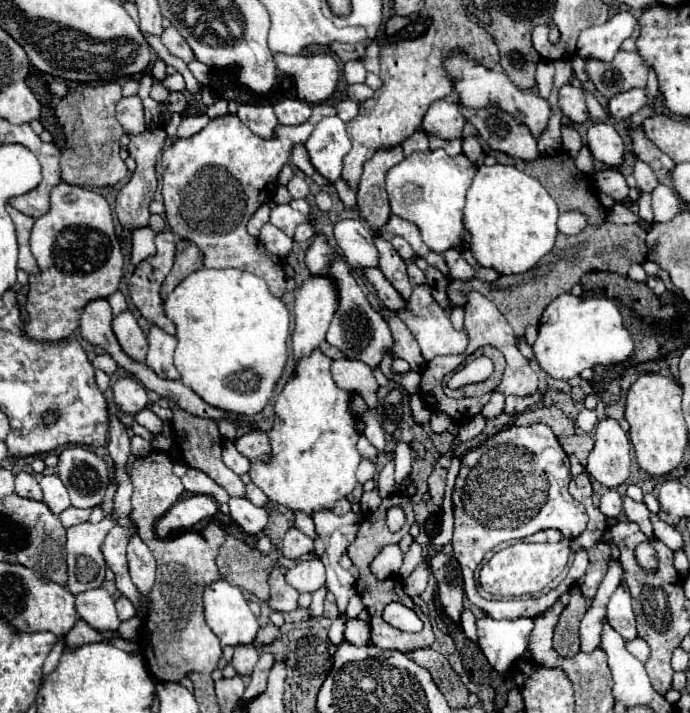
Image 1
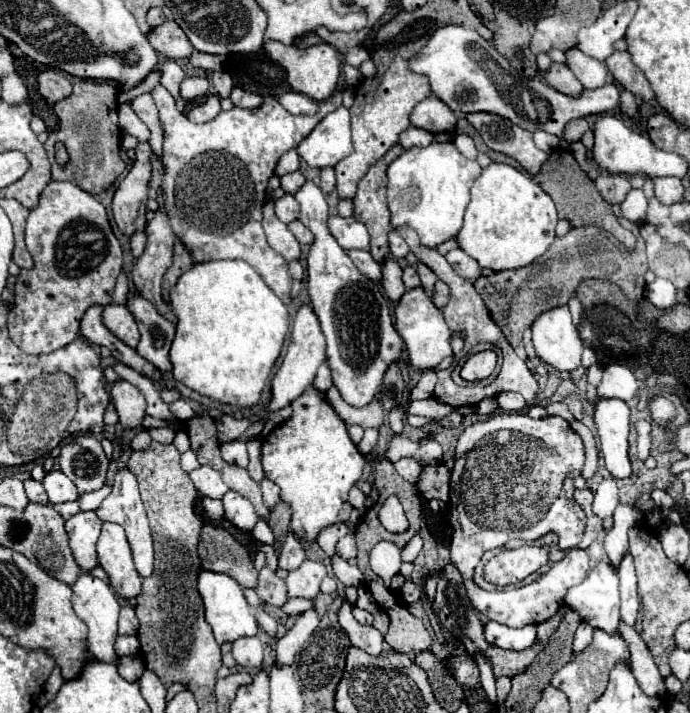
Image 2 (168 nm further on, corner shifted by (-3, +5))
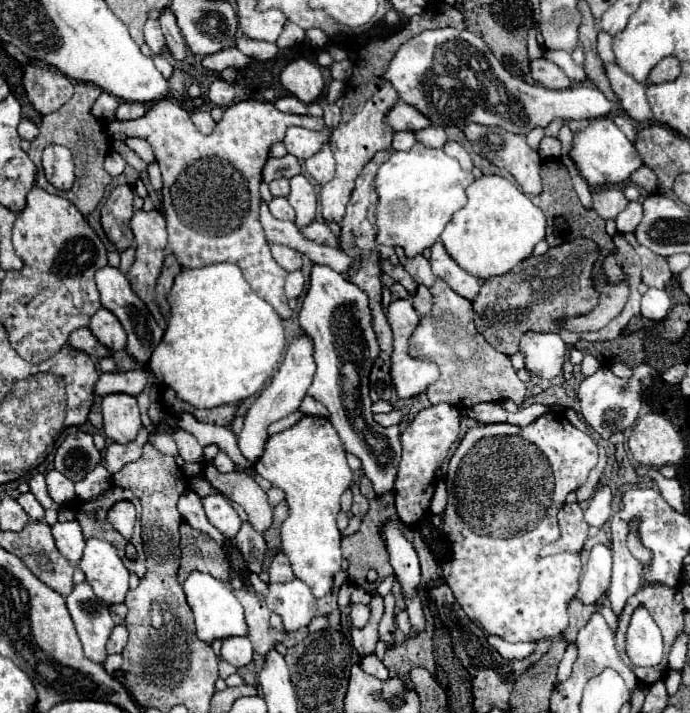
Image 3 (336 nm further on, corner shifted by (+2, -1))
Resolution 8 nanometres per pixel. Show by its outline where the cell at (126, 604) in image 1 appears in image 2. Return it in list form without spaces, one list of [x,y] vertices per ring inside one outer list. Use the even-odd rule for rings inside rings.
[[[124,606],[120,610],[120,628],[118,628],[118,634],[136,634],[138,632],[138,618],[136,618],[136,612],[132,606]]]

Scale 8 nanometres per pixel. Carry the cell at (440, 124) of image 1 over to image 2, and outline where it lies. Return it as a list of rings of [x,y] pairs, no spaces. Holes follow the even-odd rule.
[[[428,96],[414,108],[414,112],[410,114],[410,122],[416,128],[428,130],[432,134],[442,134],[456,130],[458,114],[454,114],[440,98]]]

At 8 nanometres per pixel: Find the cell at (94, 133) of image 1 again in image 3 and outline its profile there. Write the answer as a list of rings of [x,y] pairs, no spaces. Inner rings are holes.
[[[79,82],[75,86],[75,94],[69,102],[65,102],[57,112],[51,112],[51,114],[45,114],[43,120],[41,120],[41,126],[39,126],[39,136],[31,142],[31,148],[27,150],[29,158],[33,160],[33,164],[37,166],[37,176],[35,176],[35,186],[37,188],[45,188],[47,192],[53,192],[57,196],[65,196],[69,198],[75,208],[83,214],[83,216],[89,216],[95,206],[101,202],[103,194],[105,194],[105,188],[107,184],[111,182],[111,174],[103,168],[103,160],[107,156],[107,152],[111,150],[111,138],[107,136],[107,130],[105,130],[105,124],[101,124],[95,116],[91,116],[91,106],[93,102],[97,100],[97,96],[101,94],[101,88],[99,86],[93,86],[93,84],[85,84],[85,82]],[[49,144],[59,144],[59,146],[65,146],[69,150],[73,150],[73,160],[75,160],[75,184],[71,190],[67,192],[59,192],[55,186],[51,186],[43,174],[43,168],[41,168],[41,152],[45,146]]]

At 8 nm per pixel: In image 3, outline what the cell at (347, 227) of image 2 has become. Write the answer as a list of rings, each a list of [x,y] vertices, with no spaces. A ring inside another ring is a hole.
[[[315,220],[315,222],[307,224],[307,226],[301,226],[299,232],[301,232],[303,236],[307,236],[309,240],[313,240],[313,242],[319,242],[319,244],[327,244],[327,246],[339,248],[339,238],[331,234],[331,230],[327,228],[325,222],[317,222],[317,220]]]

